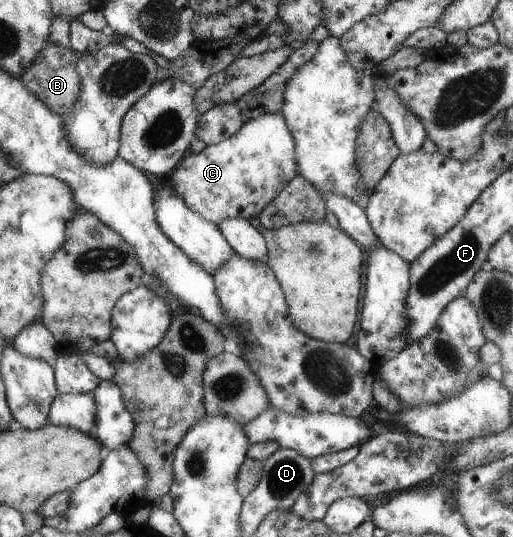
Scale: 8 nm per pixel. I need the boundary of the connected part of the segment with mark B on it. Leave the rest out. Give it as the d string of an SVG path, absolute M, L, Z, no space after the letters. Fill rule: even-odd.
M54 16L51 35L46 46L40 51L34 66L21 77L23 84L33 91L53 112L63 115L75 103L80 95L82 84L77 71L81 53L70 46L70 22L66 18Z

